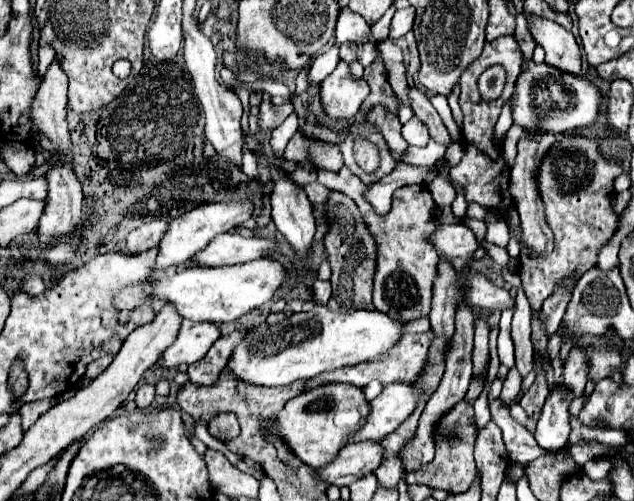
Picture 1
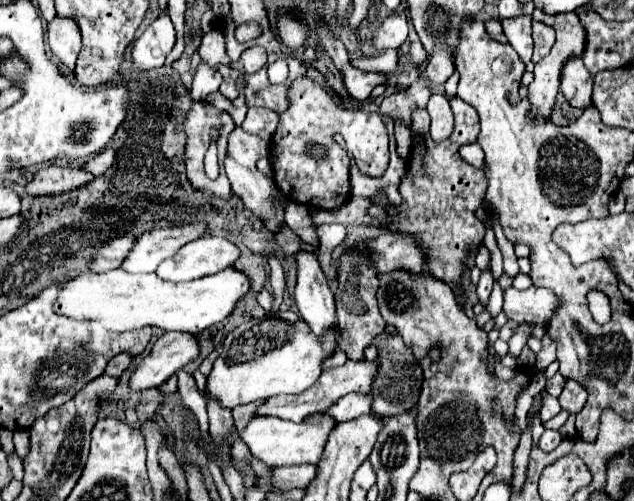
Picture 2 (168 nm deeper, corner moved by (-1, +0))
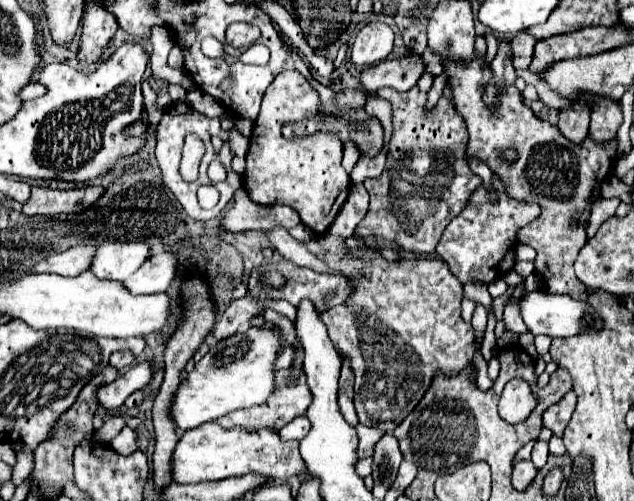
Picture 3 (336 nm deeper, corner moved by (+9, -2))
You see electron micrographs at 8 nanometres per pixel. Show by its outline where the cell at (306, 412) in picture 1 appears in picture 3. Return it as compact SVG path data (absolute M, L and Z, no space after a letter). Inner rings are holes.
M206 422L194 430L186 430L174 450L172 470L174 482L178 484L198 484L206 480L224 480L230 476L244 476L248 472L258 472L264 476L274 476L274 480L286 480L290 476L300 476L306 472L306 464L300 456L300 440L282 440L280 432L274 428L258 428L248 432L246 428L224 430L218 422Z

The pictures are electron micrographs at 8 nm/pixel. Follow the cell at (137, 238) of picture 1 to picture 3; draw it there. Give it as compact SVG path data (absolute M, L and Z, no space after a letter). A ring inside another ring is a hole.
M74 246L66 252L54 254L46 260L46 270L62 276L78 276L90 270L96 256L96 246Z

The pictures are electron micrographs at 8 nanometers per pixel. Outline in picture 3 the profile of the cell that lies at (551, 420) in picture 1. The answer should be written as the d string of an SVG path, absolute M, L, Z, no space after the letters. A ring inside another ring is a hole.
M538 440L536 446L534 446L534 450L532 450L532 462L534 462L536 470L546 464L546 458L548 458L548 442Z

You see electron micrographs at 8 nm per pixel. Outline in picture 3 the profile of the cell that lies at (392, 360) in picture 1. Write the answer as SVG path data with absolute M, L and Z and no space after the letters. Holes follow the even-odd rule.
M278 370L278 392L266 400L266 404L258 408L246 408L238 412L230 412L218 420L222 428L244 426L248 430L268 426L268 428L282 428L296 416L306 414L308 406L312 404L312 392L306 382L306 372L300 372L296 380L290 380L290 370Z

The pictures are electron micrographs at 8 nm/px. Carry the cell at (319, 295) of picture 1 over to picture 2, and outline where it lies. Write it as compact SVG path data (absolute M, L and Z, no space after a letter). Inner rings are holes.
M330 224L330 226L320 226L316 232L320 240L320 264L322 264L322 270L326 272L326 278L332 284L334 266L332 266L330 254L346 238L346 228L342 224Z

